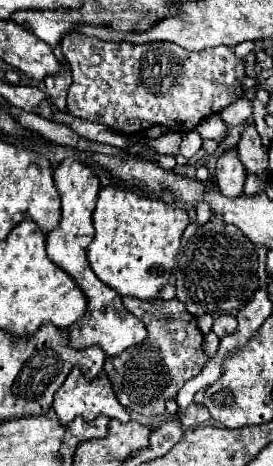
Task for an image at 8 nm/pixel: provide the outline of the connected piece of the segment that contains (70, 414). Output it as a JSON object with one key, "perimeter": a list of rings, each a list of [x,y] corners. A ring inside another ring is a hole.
{"perimeter":[[[78,368],[68,374],[66,382],[54,396],[52,406],[62,424],[72,422],[76,416],[82,416],[84,420],[94,420],[102,414],[124,424],[130,420],[126,408],[116,400],[108,378],[86,380]]]}

